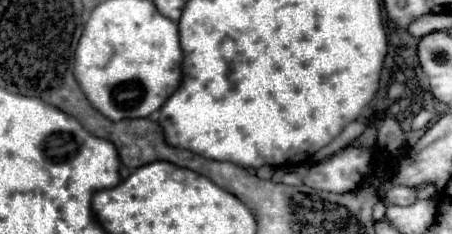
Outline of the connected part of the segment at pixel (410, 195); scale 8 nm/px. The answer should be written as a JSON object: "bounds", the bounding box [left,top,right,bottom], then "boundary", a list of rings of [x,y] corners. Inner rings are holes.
{"bounds":[386,187,416,205],"boundary":[[[394,187],[386,195],[386,201],[394,203],[394,205],[410,205],[410,203],[416,201],[416,189],[410,189],[410,187]]]}

